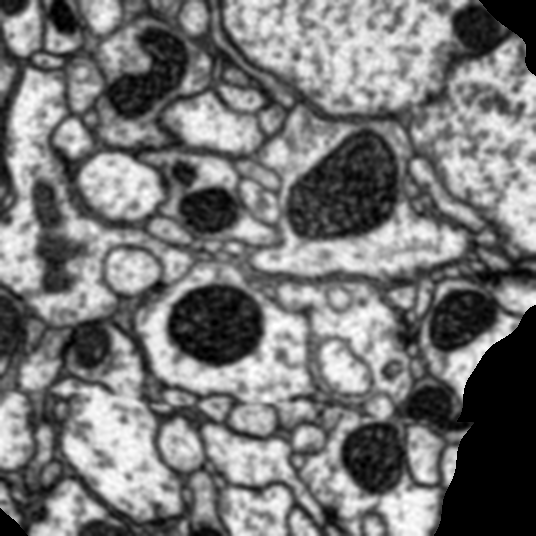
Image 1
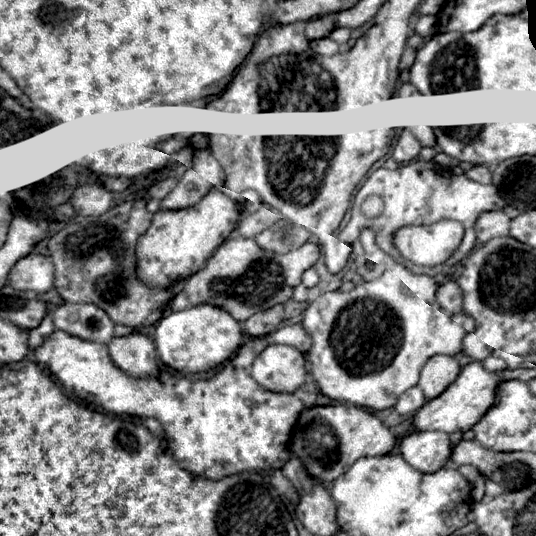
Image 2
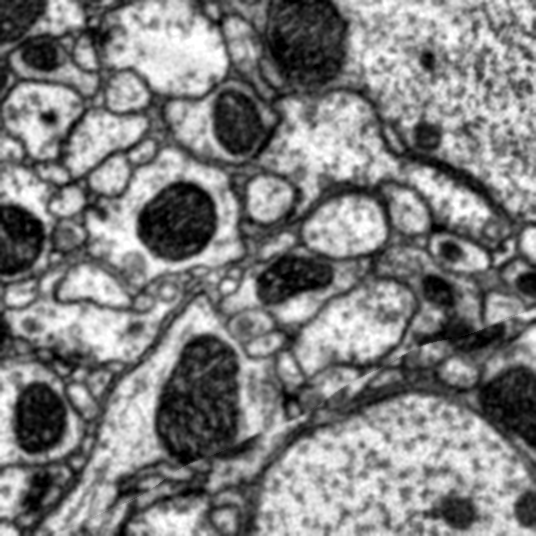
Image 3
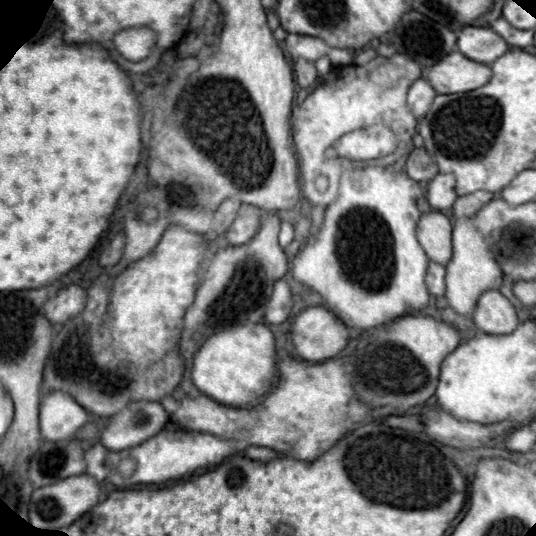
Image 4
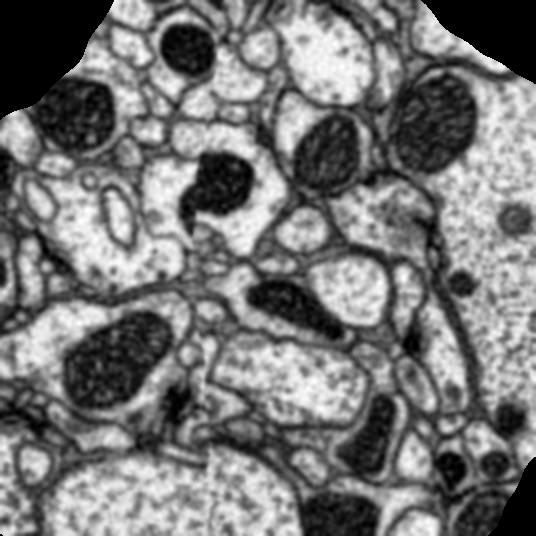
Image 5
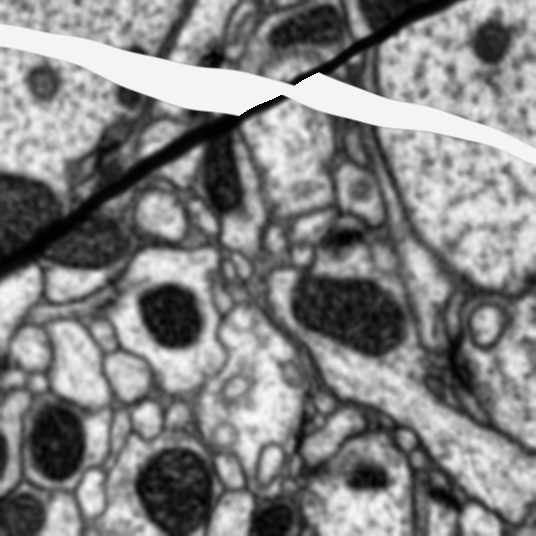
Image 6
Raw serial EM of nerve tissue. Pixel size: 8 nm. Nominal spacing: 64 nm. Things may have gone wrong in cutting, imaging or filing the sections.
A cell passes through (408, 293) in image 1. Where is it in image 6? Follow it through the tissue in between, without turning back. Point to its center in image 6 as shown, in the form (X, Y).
(326, 404)

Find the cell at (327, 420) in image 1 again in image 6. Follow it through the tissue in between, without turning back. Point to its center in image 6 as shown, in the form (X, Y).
(178, 415)

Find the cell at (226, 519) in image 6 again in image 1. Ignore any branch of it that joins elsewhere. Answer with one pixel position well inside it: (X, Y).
(424, 452)

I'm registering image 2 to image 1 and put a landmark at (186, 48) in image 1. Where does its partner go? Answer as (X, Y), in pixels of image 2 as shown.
(108, 220)

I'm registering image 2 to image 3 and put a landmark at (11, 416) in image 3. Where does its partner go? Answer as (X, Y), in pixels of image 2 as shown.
(483, 77)

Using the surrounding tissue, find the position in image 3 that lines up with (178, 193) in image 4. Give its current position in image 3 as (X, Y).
(276, 397)

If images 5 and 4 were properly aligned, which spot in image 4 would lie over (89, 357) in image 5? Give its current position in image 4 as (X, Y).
(236, 103)

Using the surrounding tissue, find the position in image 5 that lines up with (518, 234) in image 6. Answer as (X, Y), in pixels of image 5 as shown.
(79, 533)

